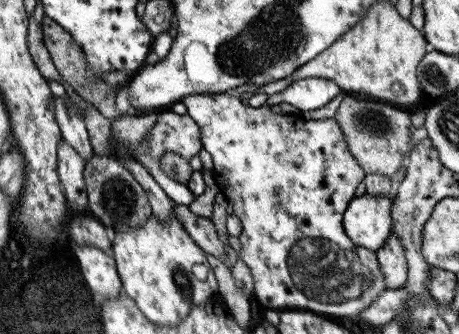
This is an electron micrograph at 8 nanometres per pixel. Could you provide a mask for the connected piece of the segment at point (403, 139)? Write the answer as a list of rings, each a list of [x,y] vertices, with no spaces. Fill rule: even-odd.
[[[345,94],[334,120],[345,135],[349,152],[366,174],[382,174],[391,179],[396,176],[413,134],[409,112],[392,104],[379,104],[379,100],[366,102]]]

